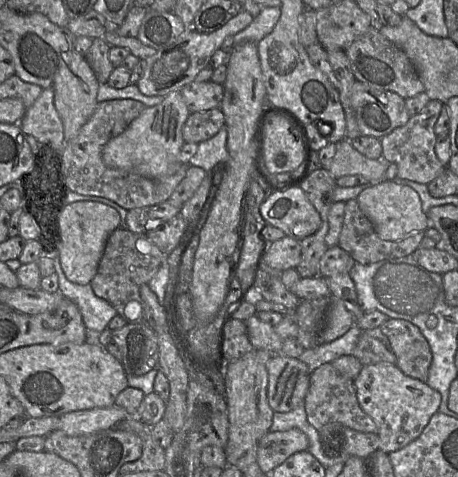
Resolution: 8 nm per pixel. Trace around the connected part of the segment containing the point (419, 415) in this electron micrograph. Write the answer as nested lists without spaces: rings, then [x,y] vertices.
[[[377,363],[364,365],[358,376],[353,380],[353,384],[360,407],[378,426],[379,450],[385,453],[402,449],[417,439],[431,417],[438,412],[441,402],[441,394],[438,391],[431,388],[426,382],[407,376],[396,364]]]

